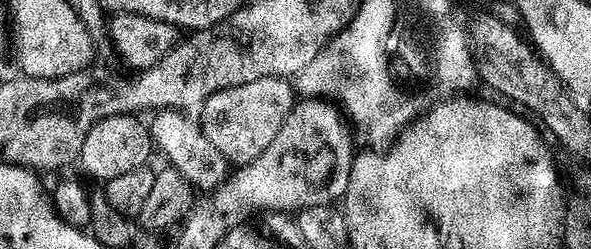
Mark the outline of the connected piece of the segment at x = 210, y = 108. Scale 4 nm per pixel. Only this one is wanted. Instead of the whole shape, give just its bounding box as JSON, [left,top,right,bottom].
[200,78,296,168]

